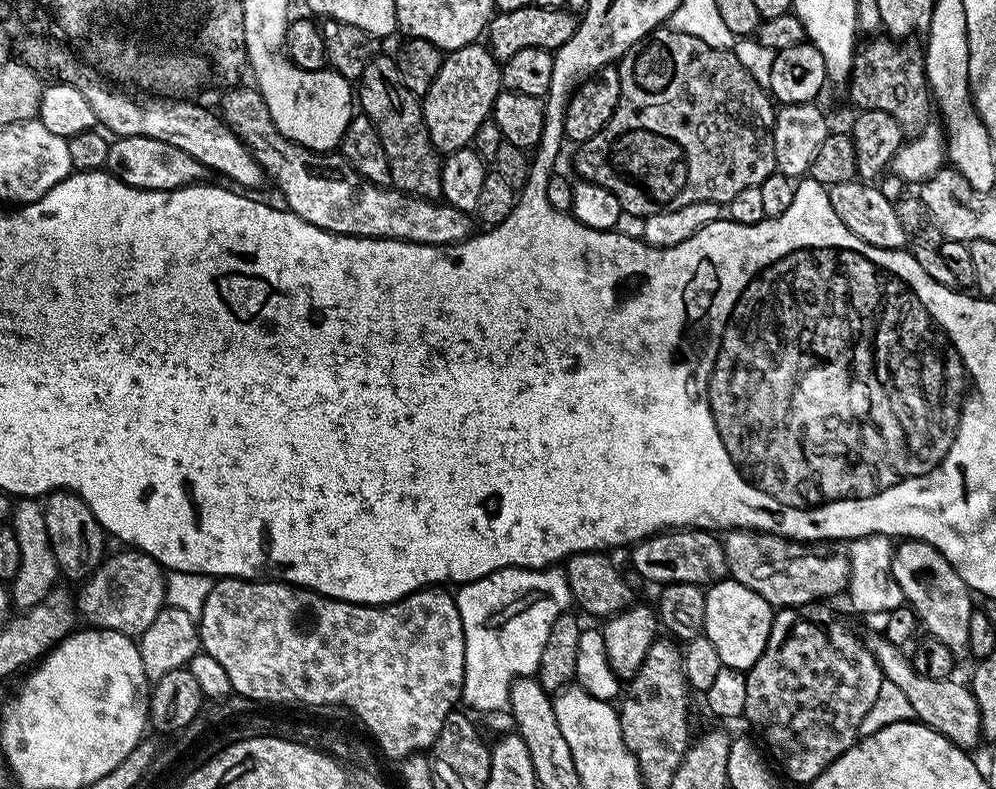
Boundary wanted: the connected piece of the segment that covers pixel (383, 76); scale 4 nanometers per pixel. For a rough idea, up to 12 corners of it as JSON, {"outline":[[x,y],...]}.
{"outline":[[391,55],[373,56],[358,108],[395,188],[439,201],[442,156],[421,97]]}

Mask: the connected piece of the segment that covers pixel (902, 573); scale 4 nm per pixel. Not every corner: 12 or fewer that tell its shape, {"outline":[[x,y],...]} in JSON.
{"outline":[[901,539],[892,573],[907,607],[967,657],[973,593],[925,540]]}

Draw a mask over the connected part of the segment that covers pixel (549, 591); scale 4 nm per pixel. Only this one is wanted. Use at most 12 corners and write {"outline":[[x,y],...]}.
{"outline":[[564,569],[459,585],[463,703],[505,711],[573,607]]}

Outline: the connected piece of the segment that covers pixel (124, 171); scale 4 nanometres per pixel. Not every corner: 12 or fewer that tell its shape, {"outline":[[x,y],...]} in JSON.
{"outline":[[141,136],[111,141],[107,171],[169,192],[206,176],[198,158]]}

